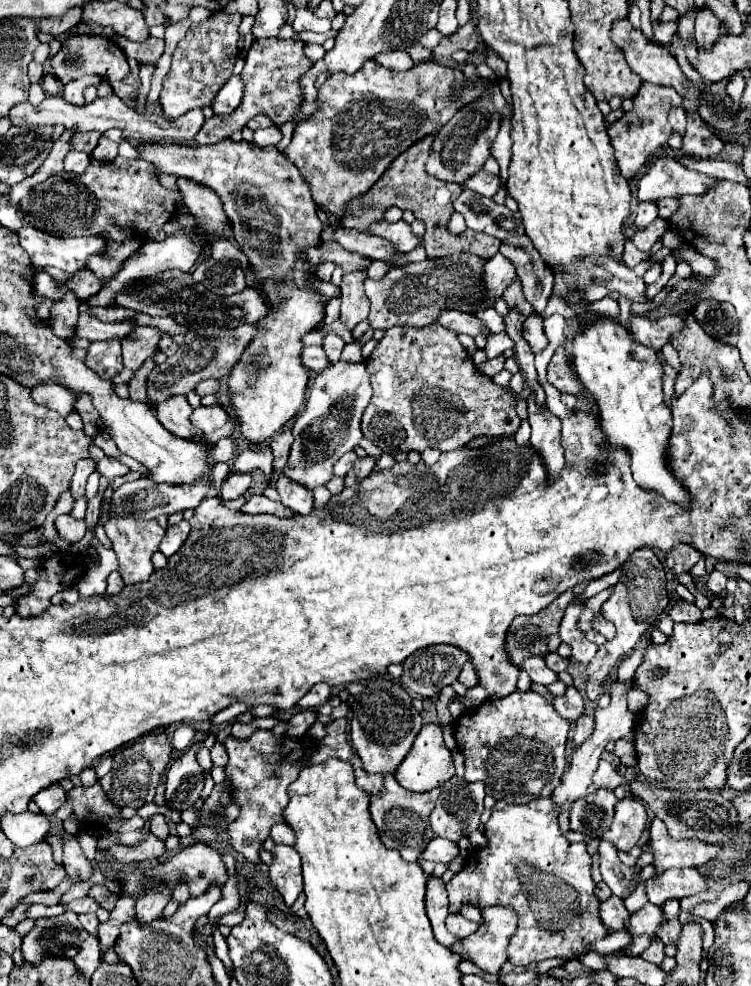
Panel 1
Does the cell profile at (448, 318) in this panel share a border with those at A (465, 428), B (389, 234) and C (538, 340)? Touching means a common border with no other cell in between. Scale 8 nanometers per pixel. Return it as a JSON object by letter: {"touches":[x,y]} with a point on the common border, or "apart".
{"A":{"touches":[447,328]},"B":"apart","C":"apart"}

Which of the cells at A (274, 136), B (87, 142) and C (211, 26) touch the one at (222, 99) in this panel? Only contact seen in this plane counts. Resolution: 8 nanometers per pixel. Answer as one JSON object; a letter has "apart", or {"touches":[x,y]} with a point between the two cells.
{"A":"apart","B":"apart","C":{"touches":[219,89]}}

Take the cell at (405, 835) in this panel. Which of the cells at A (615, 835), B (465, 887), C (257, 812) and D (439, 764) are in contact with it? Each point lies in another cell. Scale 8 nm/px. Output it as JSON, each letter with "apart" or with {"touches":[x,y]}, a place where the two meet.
{"A":"apart","B":"apart","C":{"touches":[383,789]},"D":{"touches":[413,791]}}

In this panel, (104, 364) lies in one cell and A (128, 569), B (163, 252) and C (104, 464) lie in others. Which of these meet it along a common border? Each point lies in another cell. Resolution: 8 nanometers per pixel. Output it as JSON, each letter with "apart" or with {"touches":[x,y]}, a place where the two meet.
{"A":"apart","B":"apart","C":"apart"}

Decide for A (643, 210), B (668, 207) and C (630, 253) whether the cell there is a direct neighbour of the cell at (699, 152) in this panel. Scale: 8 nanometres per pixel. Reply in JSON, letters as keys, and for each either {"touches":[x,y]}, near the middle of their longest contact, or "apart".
{"A":"apart","B":"apart","C":"apart"}

